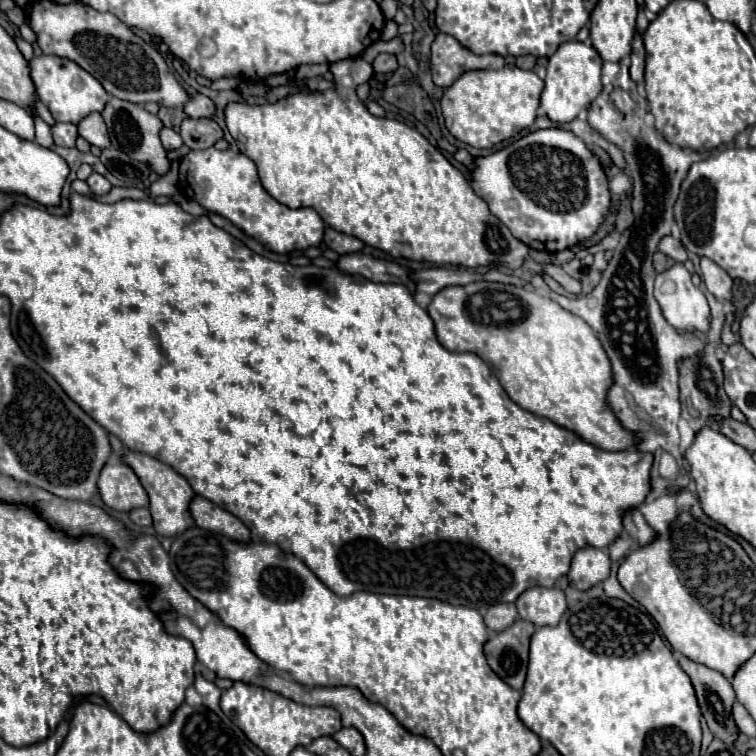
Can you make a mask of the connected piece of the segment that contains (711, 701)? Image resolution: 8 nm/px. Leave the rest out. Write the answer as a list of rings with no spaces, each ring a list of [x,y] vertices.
[[[680,656],[678,662],[692,680],[702,716],[706,718],[712,734],[720,740],[726,740],[726,744],[734,744],[738,728],[730,716],[730,708],[736,702],[736,696],[728,678],[704,664],[692,662],[686,656]]]

